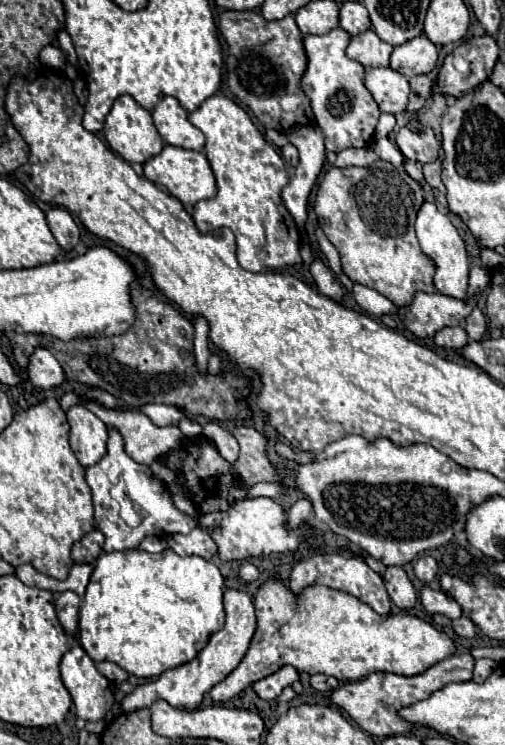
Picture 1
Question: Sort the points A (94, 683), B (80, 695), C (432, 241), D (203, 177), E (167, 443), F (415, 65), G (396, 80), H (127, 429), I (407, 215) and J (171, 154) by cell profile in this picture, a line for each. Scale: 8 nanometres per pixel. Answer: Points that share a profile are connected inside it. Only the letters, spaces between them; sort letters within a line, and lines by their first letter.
A B
C
D J
E H
F
G
I

